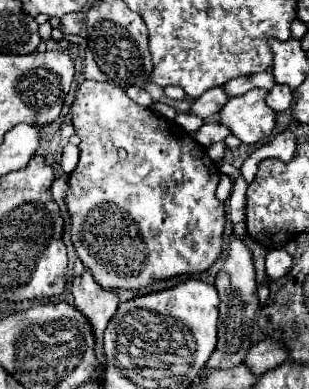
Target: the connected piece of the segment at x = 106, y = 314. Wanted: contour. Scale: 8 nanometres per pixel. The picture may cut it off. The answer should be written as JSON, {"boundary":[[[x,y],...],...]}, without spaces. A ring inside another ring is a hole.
{"boundary":[[[85,269],[83,275],[77,275],[71,281],[73,295],[75,295],[75,307],[83,311],[83,315],[91,321],[95,339],[97,339],[97,357],[103,363],[105,351],[103,351],[103,331],[113,317],[117,305],[119,305],[119,295],[113,289],[103,289],[91,269]]]}

